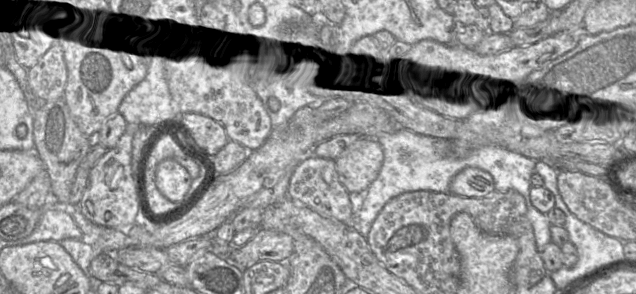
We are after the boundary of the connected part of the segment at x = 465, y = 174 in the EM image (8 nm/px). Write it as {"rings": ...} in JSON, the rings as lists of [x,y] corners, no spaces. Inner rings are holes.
{"rings":[[[466,167],[457,173],[450,184],[450,193],[462,197],[485,197],[495,191],[494,179],[487,171]]]}

